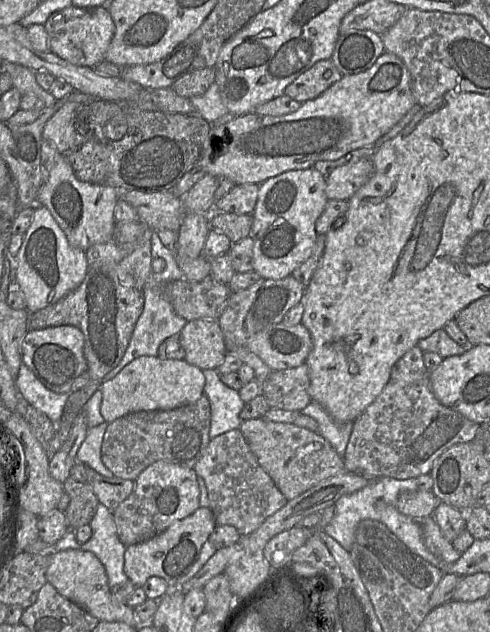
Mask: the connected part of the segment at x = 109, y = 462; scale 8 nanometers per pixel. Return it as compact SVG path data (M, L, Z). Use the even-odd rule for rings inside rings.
M207 396L195 403L167 411L140 411L108 424L101 446L101 459L115 477L135 481L140 473L156 461L164 460L183 467L194 468L210 442L211 408Z

